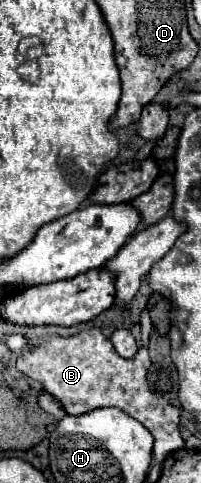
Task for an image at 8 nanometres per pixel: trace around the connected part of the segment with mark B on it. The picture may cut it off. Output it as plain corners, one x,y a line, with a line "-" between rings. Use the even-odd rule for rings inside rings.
97,327
83,329
71,337
55,335
45,339
45,343
29,343
29,349
17,357
17,369
29,379
39,381
45,393
55,397
67,415
83,415
99,407
117,407
137,419
155,439
155,463
163,463
169,453
183,449
185,441
179,435
179,409
163,397
157,397
147,385
149,367
151,359
147,349
139,349
137,359
123,359

